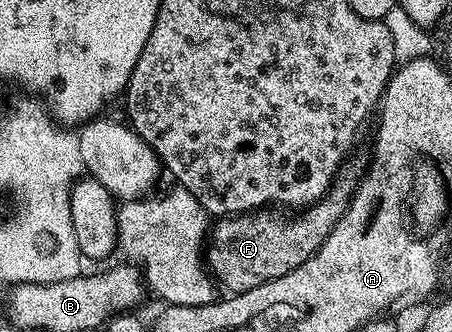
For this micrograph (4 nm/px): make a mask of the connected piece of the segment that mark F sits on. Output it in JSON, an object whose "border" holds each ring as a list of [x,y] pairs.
{"border":[[[342,170],[319,202],[296,213],[258,209],[243,215],[218,218],[208,232],[207,246],[203,251],[209,274],[224,290],[226,287],[226,292],[240,293],[267,281],[275,281],[275,277],[283,277],[283,273],[291,273],[291,269],[299,269],[303,261],[320,249],[331,229],[335,229],[339,217],[343,217],[353,200],[358,182],[358,172]]]}

